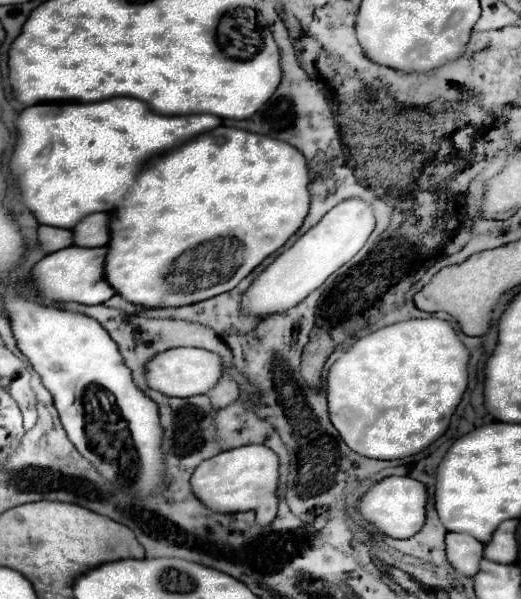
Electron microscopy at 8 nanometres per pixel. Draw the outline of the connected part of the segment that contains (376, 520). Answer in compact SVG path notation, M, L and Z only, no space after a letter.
M389 476L383 478L381 482L377 482L375 486L371 486L361 502L359 502L359 512L365 520L369 520L371 524L375 524L383 534L391 536L391 538L411 538L415 536L425 520L427 520L427 488L425 484L421 484L415 478L409 476Z

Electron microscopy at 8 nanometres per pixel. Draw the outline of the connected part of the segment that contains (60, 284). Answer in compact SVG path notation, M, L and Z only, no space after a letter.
M69 246L55 254L45 256L41 262L33 268L33 278L37 282L39 292L53 300L53 302L81 302L81 304L103 304L111 296L115 296L115 290L105 280L103 272L103 260L107 256L107 248L79 248Z

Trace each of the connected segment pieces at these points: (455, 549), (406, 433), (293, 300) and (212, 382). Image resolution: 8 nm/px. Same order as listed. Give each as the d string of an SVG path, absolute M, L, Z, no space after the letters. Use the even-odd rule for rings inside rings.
M451 532L445 536L445 544L447 544L447 558L455 566L455 570L467 576L475 576L475 572L479 572L479 560L483 560L483 548L485 548L483 542L463 532L461 534Z
M425 318L405 320L385 326L357 340L329 370L327 400L331 422L343 436L343 442L367 456L379 460L401 460L423 452L445 434L469 382L469 350L447 320Z
M347 198L331 208L319 224L305 232L289 250L279 254L257 280L249 286L243 310L251 316L271 316L285 312L299 304L309 292L317 290L337 268L349 262L367 242L375 228L375 214L369 202L361 198Z
M171 348L147 362L147 384L149 388L159 390L167 396L189 398L213 390L221 380L221 372L223 372L223 362L215 352L203 348Z

